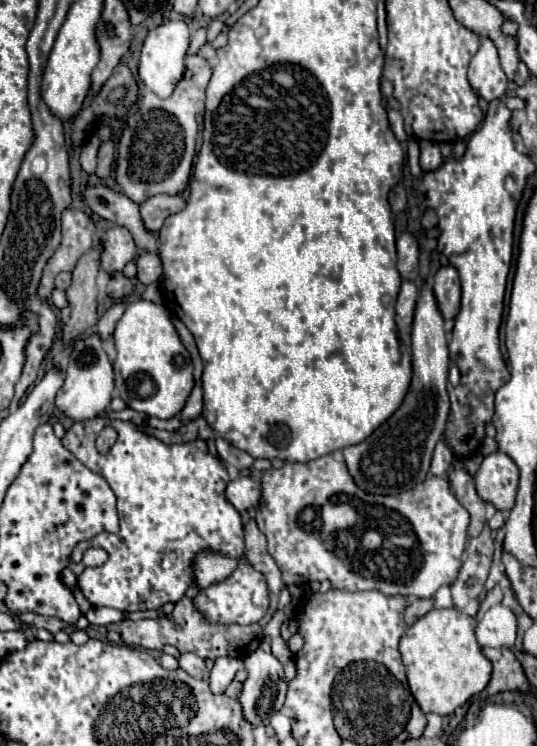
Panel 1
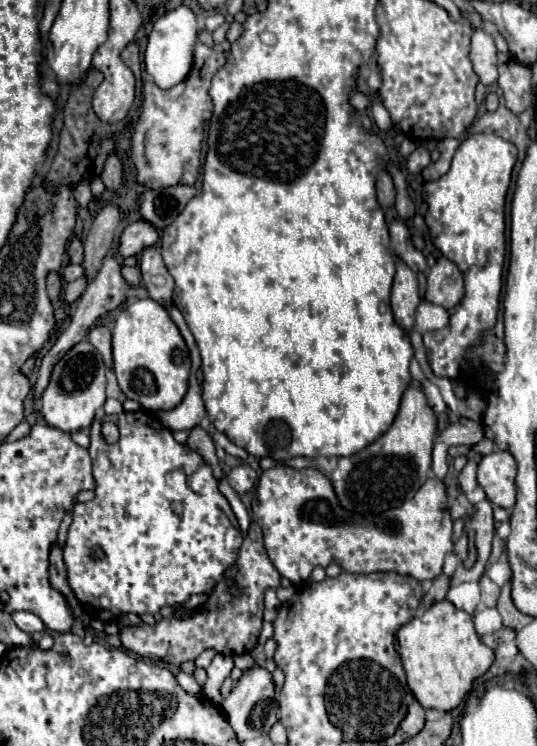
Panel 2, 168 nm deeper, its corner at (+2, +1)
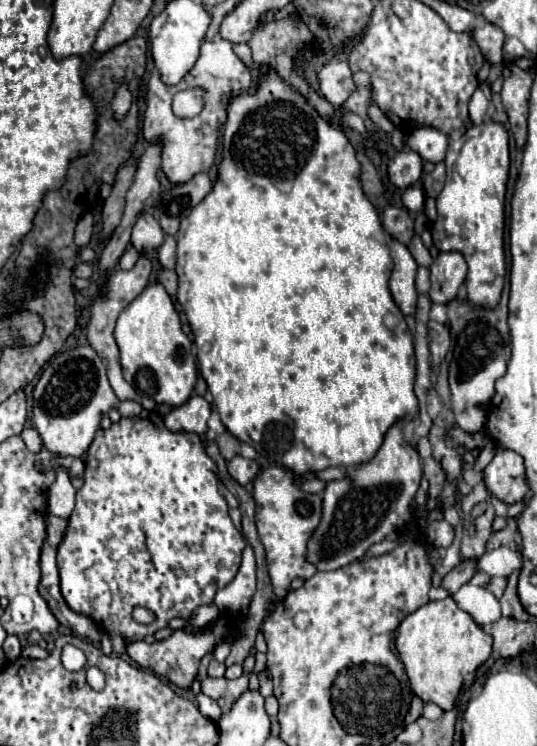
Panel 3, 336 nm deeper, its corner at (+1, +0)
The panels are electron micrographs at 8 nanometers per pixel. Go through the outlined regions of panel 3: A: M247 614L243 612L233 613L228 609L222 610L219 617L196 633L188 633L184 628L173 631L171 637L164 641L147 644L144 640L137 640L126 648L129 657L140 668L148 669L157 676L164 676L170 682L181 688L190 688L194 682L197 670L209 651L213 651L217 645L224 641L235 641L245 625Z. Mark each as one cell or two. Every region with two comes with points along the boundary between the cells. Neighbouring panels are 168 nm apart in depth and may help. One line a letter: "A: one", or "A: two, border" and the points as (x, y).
A: one

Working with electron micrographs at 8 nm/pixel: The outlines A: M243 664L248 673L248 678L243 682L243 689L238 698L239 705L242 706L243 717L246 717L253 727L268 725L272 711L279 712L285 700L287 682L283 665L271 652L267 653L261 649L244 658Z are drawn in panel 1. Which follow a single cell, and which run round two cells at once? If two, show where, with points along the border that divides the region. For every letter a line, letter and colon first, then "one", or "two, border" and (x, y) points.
A: one

